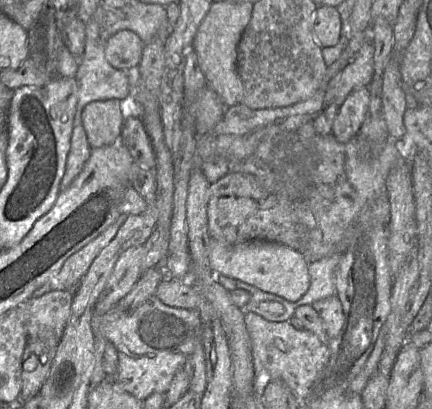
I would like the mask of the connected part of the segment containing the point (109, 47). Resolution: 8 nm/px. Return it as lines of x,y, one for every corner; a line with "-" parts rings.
122,29
111,35
105,45
105,58
115,68
128,71
140,62
144,43
131,30

